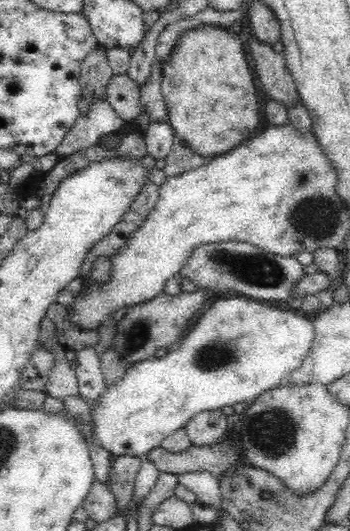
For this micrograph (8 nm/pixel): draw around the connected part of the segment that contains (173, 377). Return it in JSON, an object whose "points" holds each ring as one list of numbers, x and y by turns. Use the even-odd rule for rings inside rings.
{"points":[[244,295,234,296,234,298,222,298,222,296,220,296,209,306,206,312,199,315,198,319,196,319,196,324,190,328,190,332,188,332,187,336,179,341,179,348,177,351,169,352,160,358,146,358,132,364,126,374,122,376,120,382,107,386,106,391,102,394,102,398,100,398,100,402,92,407,94,435,96,435,96,439,98,439,98,442,100,442,103,448,106,448,106,450,110,452,110,455,116,458,123,455,142,457,143,455,147,455,150,450,161,447,161,442,166,436,170,436,175,430,185,428,185,424,195,414,201,413,203,410,218,410,224,408,224,406,234,406,234,404,238,404,238,402,250,403,259,394,282,385,282,382,288,380,290,374,294,374,296,370,300,370,300,366,302,366,302,362,304,362,306,356,308,356,316,336,313,319,314,316,310,316,310,314,304,313,304,311,300,309,284,309,278,307,278,305,272,306,270,303,265,303,265,301,253,299,252,297]]}

